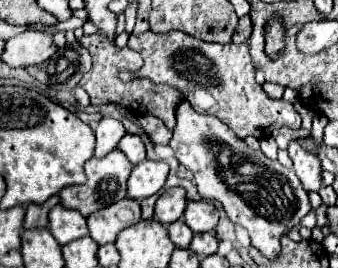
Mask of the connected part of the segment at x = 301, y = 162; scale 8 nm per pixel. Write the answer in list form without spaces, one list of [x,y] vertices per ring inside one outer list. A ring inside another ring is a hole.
[[[292,141],[288,147],[288,155],[294,163],[294,171],[300,177],[306,191],[318,191],[322,187],[322,167],[316,155],[304,151],[300,141]]]

